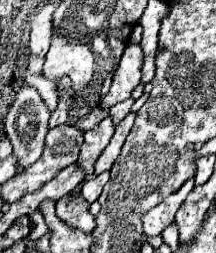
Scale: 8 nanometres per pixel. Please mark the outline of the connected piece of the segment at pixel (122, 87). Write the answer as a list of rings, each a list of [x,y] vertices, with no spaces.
[[[127,44],[119,68],[113,76],[113,84],[109,94],[103,98],[103,104],[107,108],[127,100],[131,96],[131,92],[137,88],[137,84],[141,82],[141,66],[143,66],[143,50],[139,44]]]

